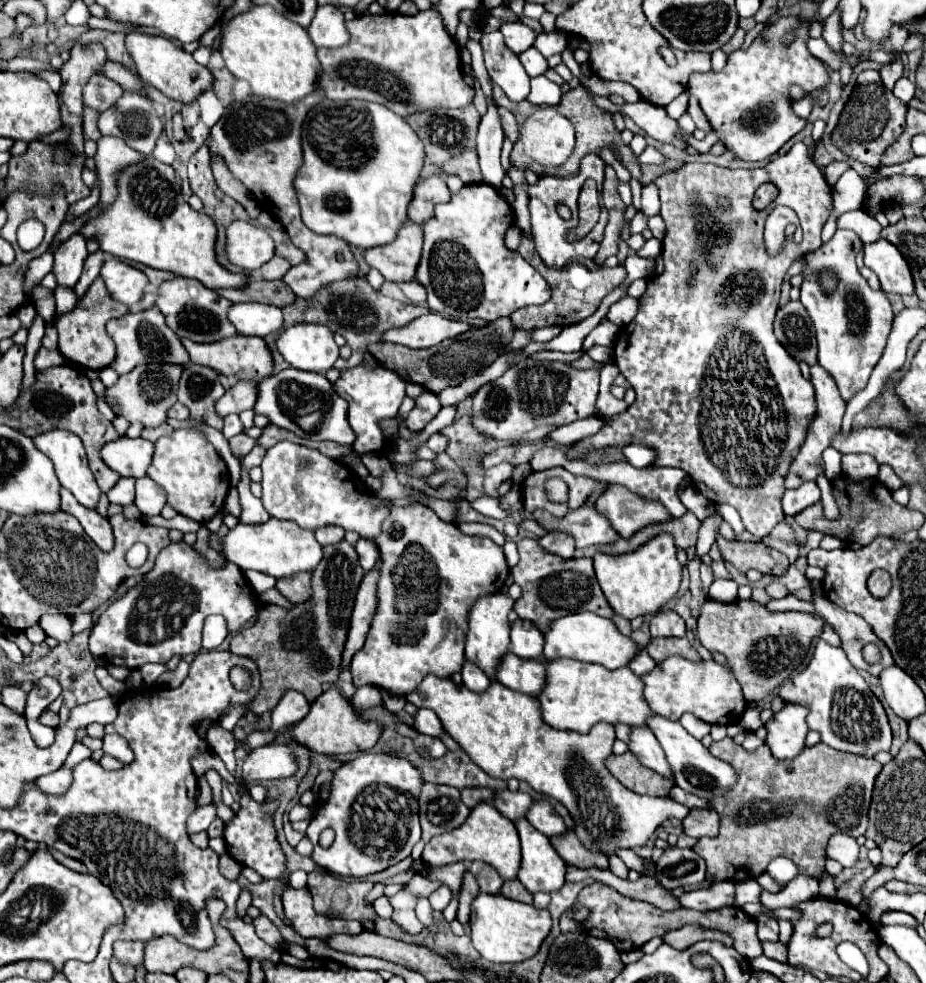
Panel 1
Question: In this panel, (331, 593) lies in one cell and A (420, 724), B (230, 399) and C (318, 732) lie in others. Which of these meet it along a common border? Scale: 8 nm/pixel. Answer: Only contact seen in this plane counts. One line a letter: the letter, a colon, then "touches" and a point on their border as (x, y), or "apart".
A: apart
B: apart
C: touches (322, 693)

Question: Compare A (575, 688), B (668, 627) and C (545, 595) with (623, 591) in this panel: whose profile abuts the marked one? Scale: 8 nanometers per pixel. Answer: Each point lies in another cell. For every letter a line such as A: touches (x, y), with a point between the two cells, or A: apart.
A: apart
B: touches (658, 611)
C: touches (600, 587)

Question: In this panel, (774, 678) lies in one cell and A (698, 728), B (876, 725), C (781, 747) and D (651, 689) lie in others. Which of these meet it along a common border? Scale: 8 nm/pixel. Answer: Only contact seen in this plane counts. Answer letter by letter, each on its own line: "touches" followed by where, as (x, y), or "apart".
A: apart
B: touches (785, 680)
C: apart
D: touches (739, 685)

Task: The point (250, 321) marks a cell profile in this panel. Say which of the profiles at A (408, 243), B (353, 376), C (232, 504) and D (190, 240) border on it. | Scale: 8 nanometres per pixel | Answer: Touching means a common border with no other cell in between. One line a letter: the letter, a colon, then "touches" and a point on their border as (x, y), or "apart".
A: apart
B: apart
C: apart
D: apart

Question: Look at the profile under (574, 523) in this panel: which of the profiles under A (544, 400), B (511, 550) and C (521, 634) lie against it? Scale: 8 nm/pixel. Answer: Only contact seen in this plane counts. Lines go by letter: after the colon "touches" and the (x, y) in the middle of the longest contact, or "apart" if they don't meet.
A: apart
B: apart
C: apart

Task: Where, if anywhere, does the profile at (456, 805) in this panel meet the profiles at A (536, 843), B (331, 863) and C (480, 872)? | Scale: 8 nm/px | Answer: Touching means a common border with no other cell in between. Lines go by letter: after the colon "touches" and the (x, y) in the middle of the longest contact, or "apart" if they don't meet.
A: apart
B: touches (419, 819)
C: apart

